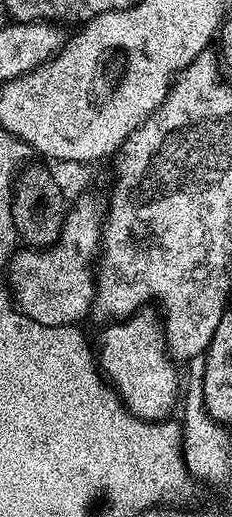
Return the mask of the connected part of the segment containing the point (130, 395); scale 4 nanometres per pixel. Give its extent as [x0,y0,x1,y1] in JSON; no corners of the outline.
[97,311,181,421]

